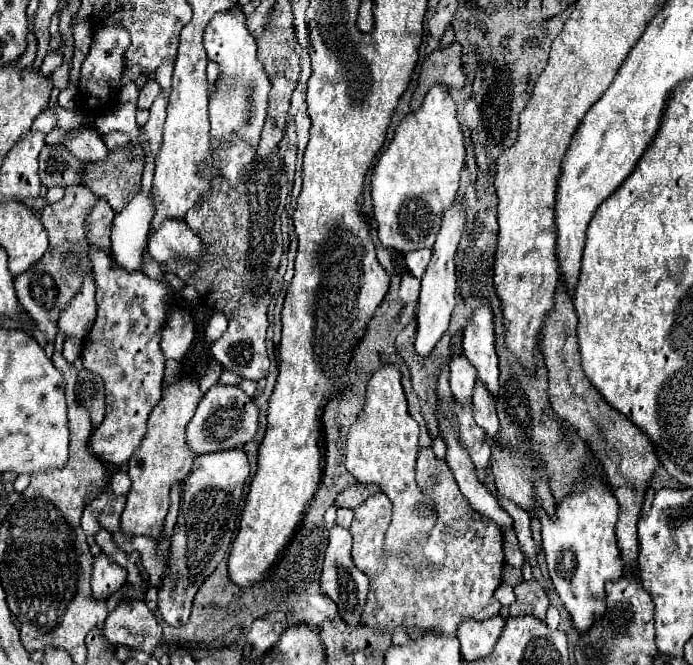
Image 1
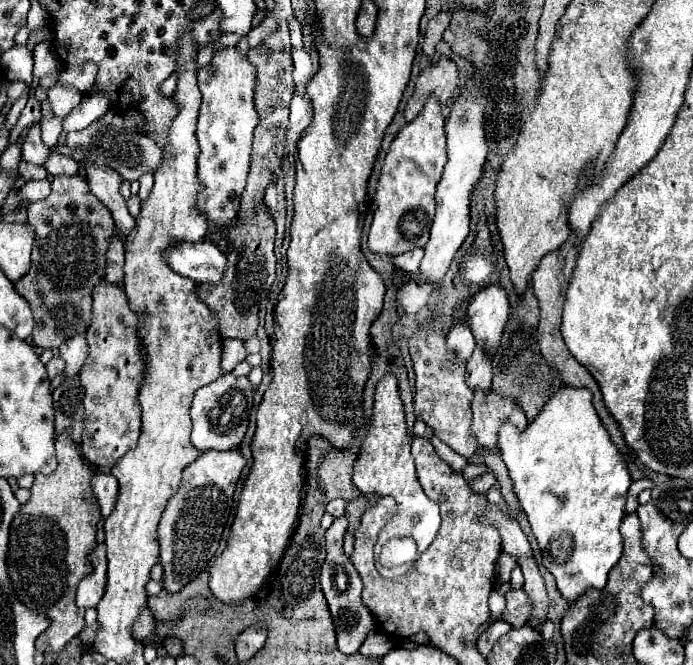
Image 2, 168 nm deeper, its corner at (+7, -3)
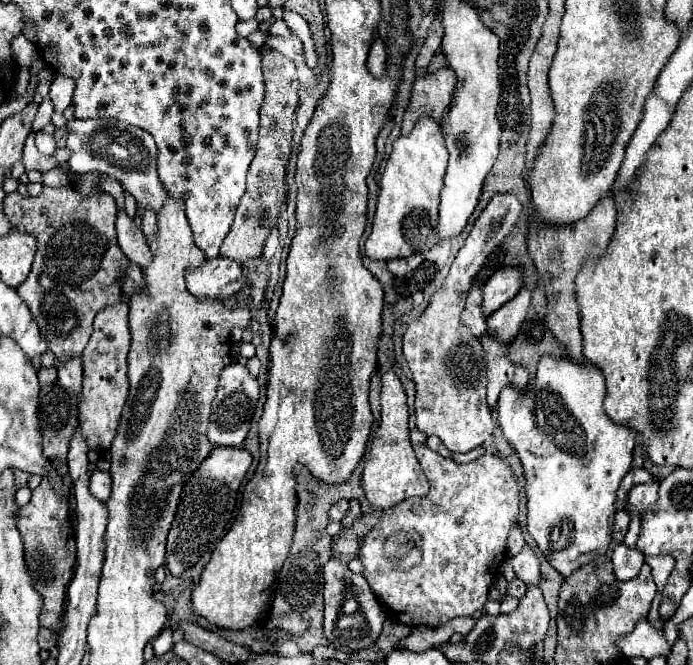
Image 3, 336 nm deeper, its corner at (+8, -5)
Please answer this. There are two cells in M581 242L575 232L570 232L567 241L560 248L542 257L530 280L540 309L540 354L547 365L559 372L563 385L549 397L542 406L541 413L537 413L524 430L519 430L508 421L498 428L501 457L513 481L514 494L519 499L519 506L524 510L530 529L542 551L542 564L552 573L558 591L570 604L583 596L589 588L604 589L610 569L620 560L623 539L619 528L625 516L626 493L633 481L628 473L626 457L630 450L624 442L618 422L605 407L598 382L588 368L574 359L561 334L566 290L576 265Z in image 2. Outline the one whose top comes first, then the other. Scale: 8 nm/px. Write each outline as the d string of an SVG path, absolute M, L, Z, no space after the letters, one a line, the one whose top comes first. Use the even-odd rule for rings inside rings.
M570 232L570 236L567 237L567 241L563 243L560 248L544 255L538 264L538 267L536 267L536 270L532 273L530 284L532 284L532 288L534 288L534 294L538 299L540 309L538 346L540 354L542 354L542 357L547 365L550 365L550 367L559 372L563 385L590 389L593 396L594 407L598 413L598 417L600 417L604 425L604 428L607 429L608 433L610 433L610 438L614 441L614 444L618 446L621 453L629 455L630 450L626 446L626 442L624 442L623 434L618 422L614 420L614 417L610 415L608 408L605 407L598 382L596 382L596 379L592 377L588 368L584 367L582 363L579 363L576 359L574 359L574 356L570 353L561 334L566 290L568 289L568 284L570 284L572 272L576 265L577 255L579 249L581 249L581 242L582 240L580 240L579 236L577 236L575 232Z
M566 385L560 386L560 388L549 397L548 401L544 403L541 413L537 413L536 417L534 417L532 421L529 421L529 424L526 425L524 430L519 430L516 425L508 421L502 423L500 428L498 428L498 446L501 457L513 481L514 494L519 499L519 506L524 510L523 512L526 514L530 529L532 529L540 551L542 551L542 564L552 573L562 597L567 599L571 604L576 601L576 599L579 599L580 596L583 596L583 593L587 592L589 588L604 589L610 569L618 563L622 555L623 539L619 528L625 516L624 507L626 504L626 493L633 480L630 478L630 473L628 473L627 455L621 453L618 446L615 445L614 441L610 438L610 433L604 428L594 407L593 396L590 389Z

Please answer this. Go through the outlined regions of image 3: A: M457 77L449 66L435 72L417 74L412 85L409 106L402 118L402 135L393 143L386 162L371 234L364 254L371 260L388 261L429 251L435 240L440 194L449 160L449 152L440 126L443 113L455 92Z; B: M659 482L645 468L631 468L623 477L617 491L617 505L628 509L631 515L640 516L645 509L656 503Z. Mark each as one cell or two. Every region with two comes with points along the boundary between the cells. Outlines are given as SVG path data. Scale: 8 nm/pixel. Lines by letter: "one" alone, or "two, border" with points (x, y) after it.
A: two, border (439, 122), (433, 116), (421, 116), (414, 123), (411, 130), (402, 135)
B: two, border (654, 481), (637, 484), (628, 493), (627, 508)

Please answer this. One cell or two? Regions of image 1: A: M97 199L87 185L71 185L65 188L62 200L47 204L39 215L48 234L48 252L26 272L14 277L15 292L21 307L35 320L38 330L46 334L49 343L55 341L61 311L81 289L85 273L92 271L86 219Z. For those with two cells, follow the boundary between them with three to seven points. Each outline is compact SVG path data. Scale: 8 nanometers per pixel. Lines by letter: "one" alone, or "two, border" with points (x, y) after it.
A: one

